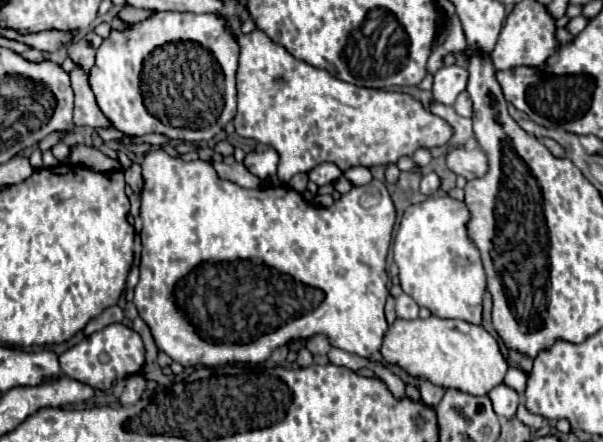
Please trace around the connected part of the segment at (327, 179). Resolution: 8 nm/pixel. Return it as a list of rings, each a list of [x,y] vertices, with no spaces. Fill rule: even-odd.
[[[322,163],[322,165],[316,165],[316,167],[308,173],[310,181],[318,183],[320,187],[326,185],[326,183],[334,183],[340,175],[342,175],[342,171],[340,171],[334,163]]]

